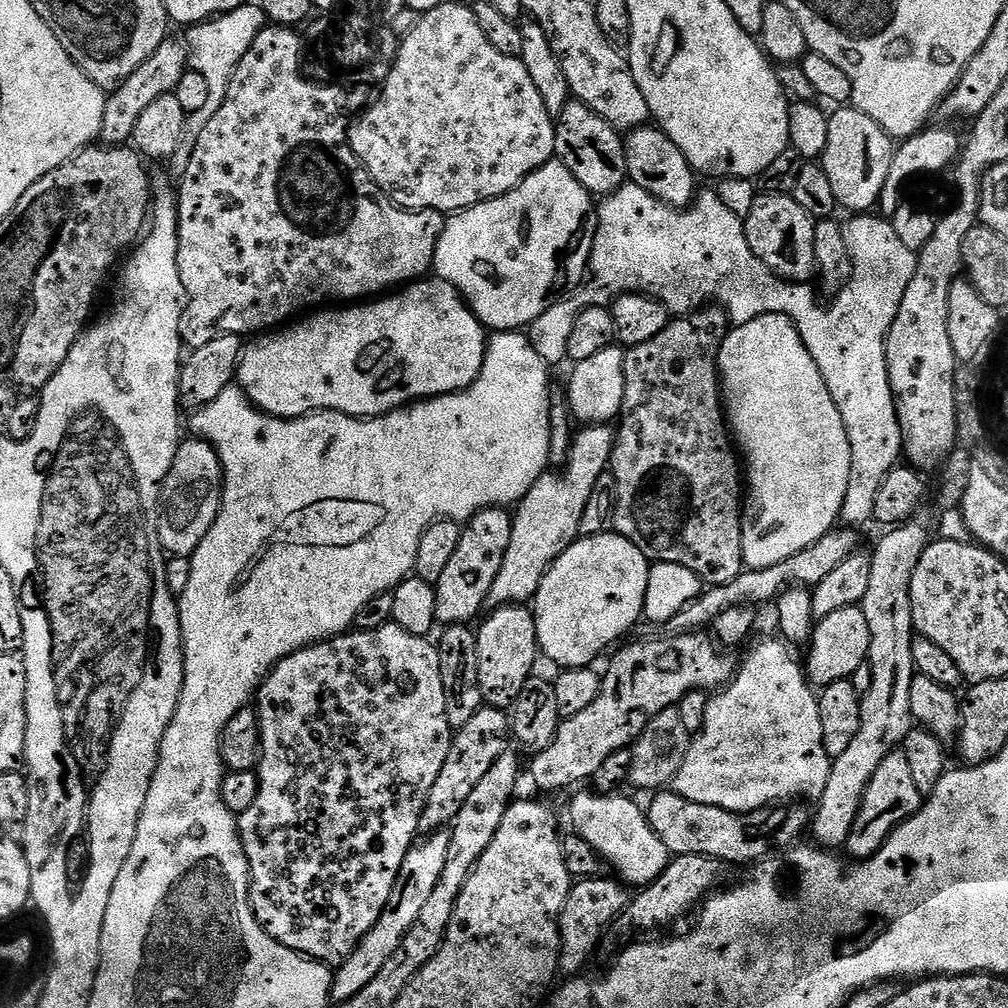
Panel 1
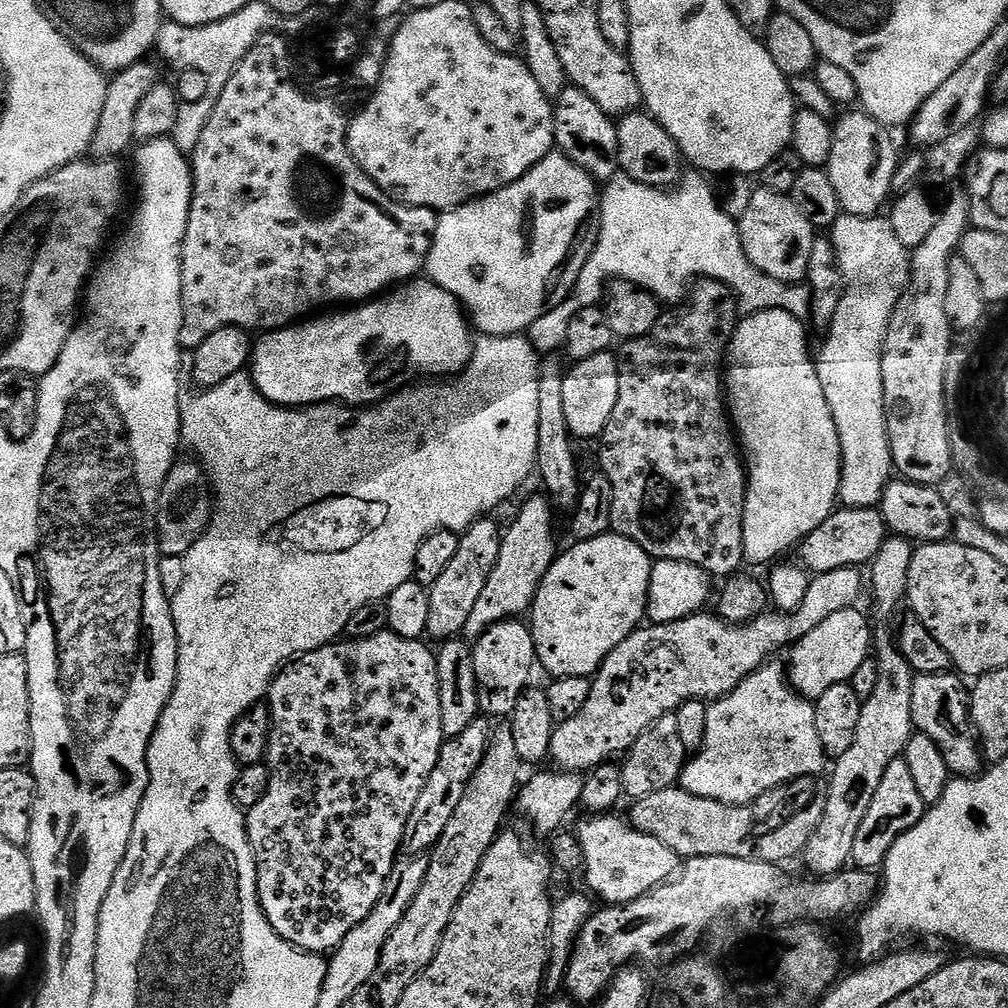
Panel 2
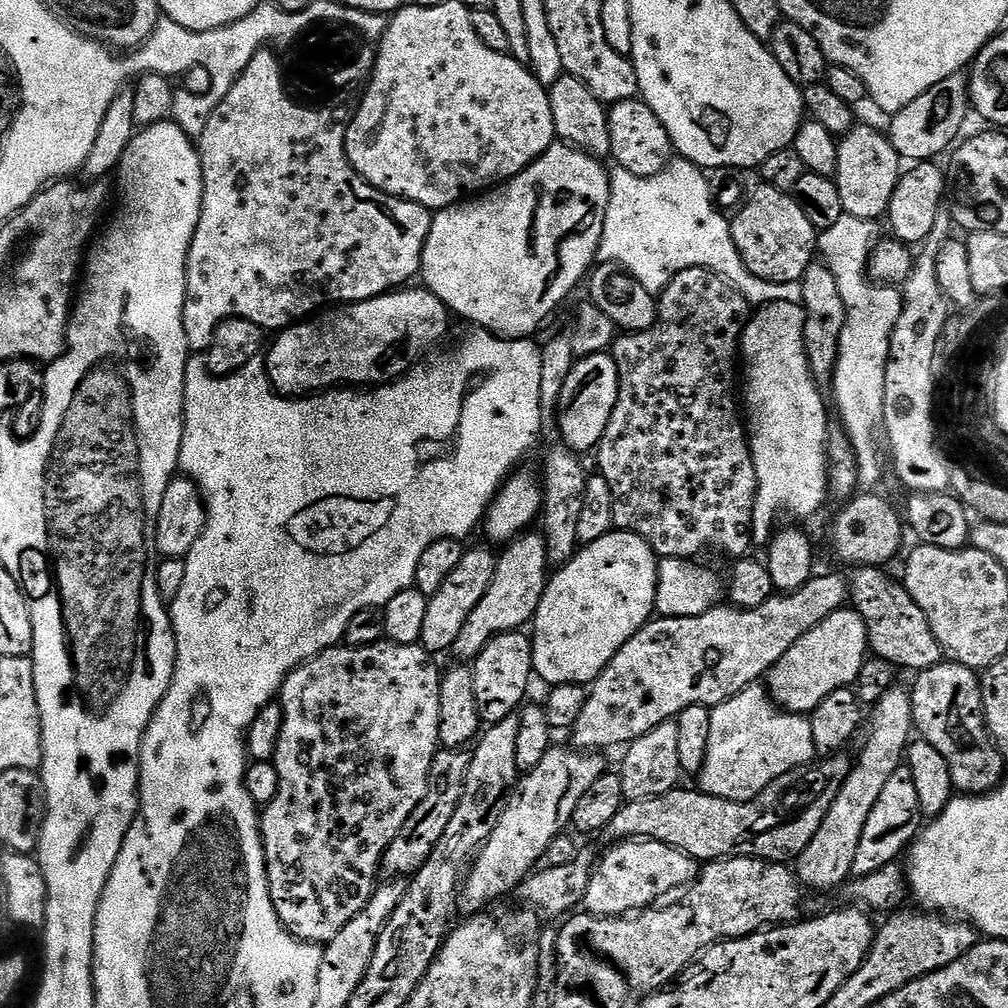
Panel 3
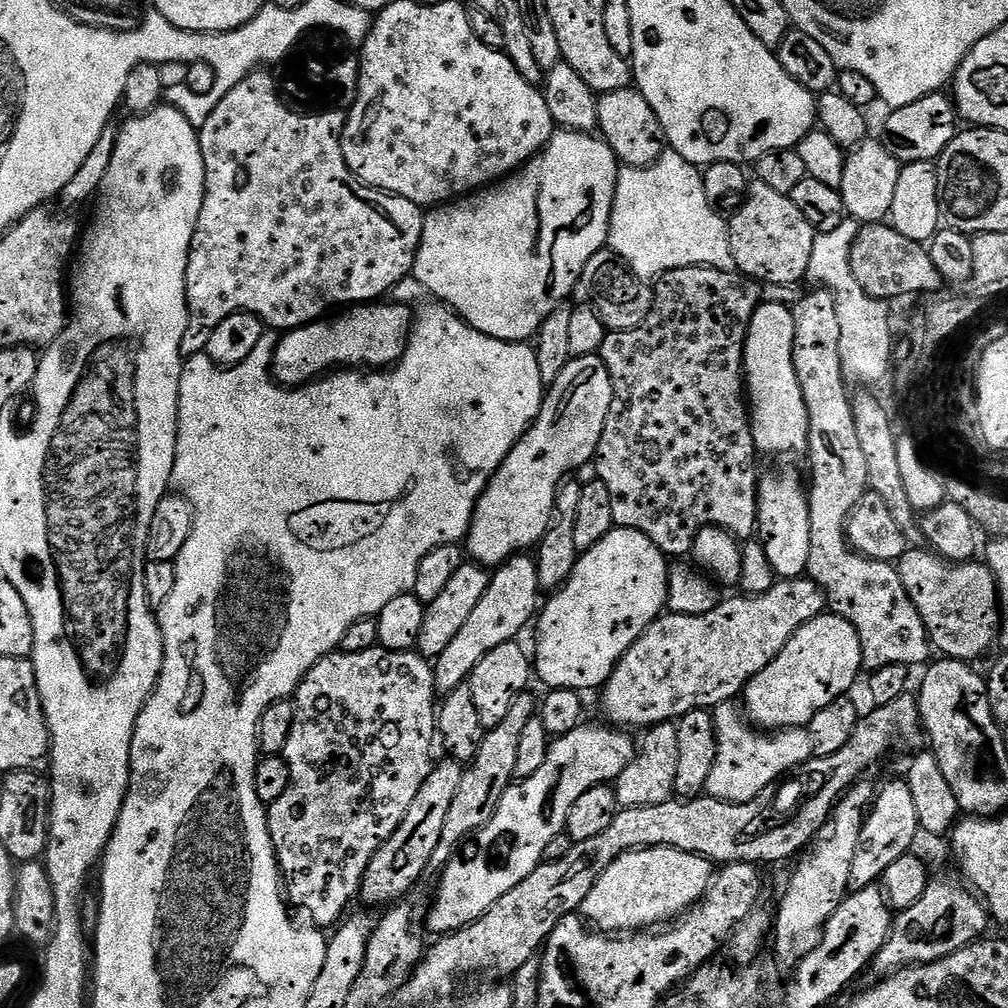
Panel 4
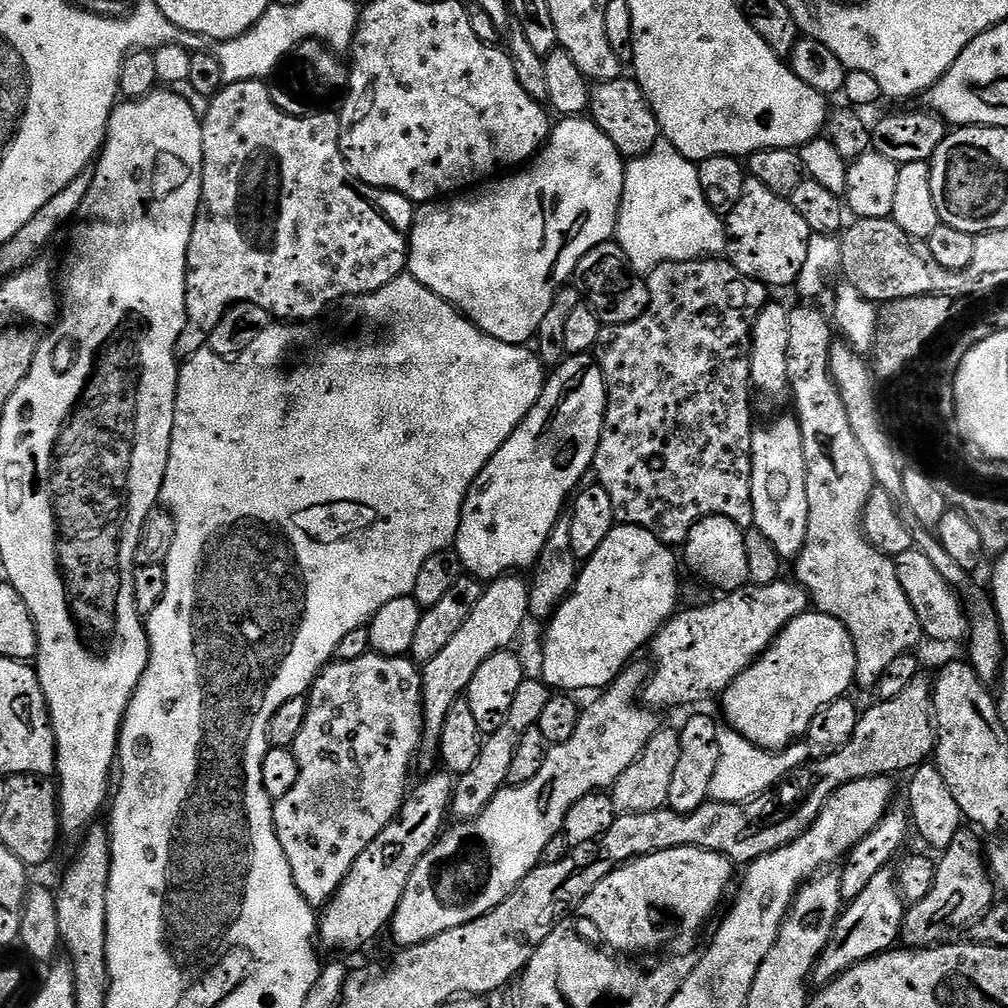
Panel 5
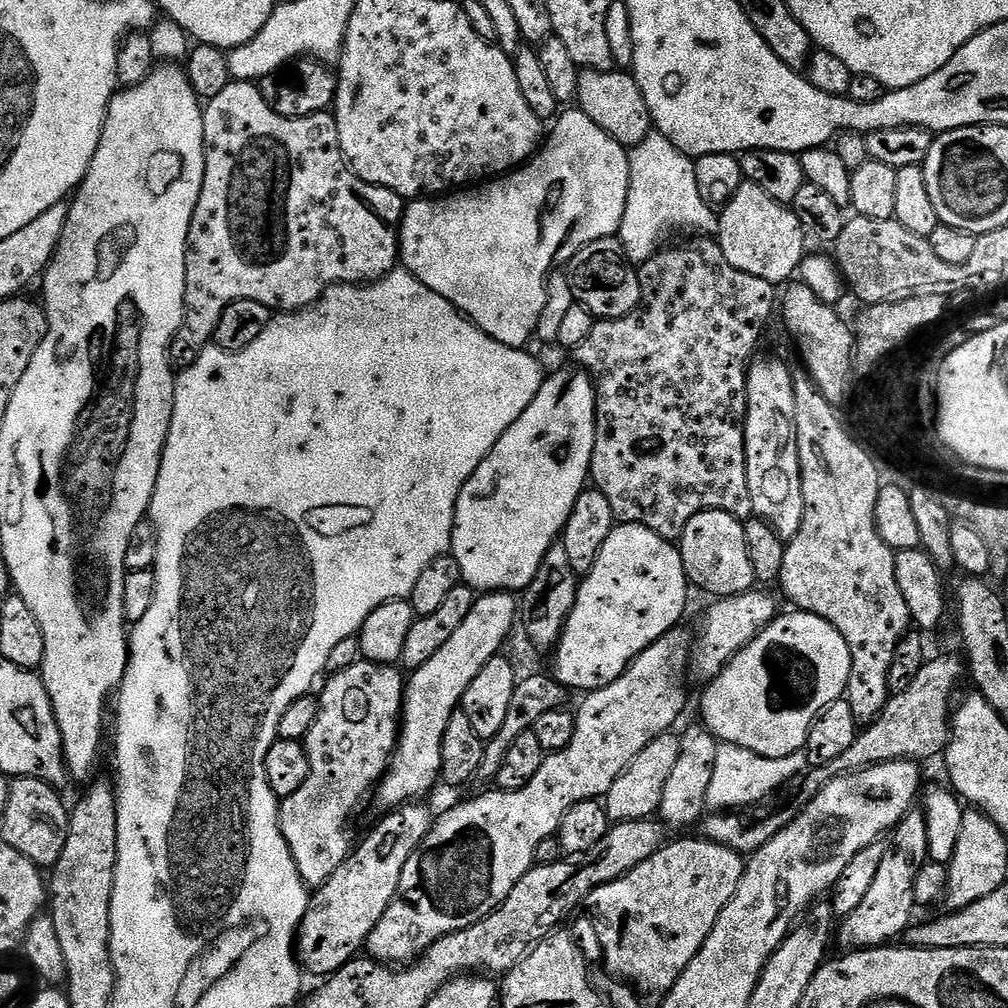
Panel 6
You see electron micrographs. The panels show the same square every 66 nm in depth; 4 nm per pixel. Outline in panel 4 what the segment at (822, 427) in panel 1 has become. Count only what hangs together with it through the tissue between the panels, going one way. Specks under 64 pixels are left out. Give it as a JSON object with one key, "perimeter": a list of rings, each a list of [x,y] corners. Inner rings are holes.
{"perimeter":[[[764,302],[757,308],[754,318],[748,327],[748,337],[744,340],[744,379],[746,381],[746,400],[750,405],[750,419],[752,421],[752,437],[756,443],[757,453],[769,452],[772,456],[784,456],[787,452],[807,453],[808,450],[808,407],[806,398],[802,394],[802,386],[798,386],[798,374],[794,374],[794,318],[791,307],[784,302]]]}

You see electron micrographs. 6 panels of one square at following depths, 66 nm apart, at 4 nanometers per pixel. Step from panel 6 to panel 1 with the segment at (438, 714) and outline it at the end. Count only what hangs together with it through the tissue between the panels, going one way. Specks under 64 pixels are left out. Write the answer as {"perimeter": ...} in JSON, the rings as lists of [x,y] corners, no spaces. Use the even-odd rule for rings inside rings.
{"perimeter":[[[608,424],[581,427],[572,437],[567,464],[559,470],[543,472],[538,482],[534,482],[530,491],[515,505],[510,546],[502,560],[502,570],[498,570],[494,586],[490,586],[489,609],[503,608],[506,604],[527,605],[535,597],[542,578],[554,561],[580,536],[586,502],[590,502],[598,478],[609,471],[615,441],[615,431]]]}

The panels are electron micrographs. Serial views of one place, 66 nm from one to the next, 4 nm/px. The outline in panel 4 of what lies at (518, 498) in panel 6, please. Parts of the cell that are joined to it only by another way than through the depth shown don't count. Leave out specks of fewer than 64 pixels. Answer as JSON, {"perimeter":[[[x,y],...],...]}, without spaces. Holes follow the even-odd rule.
{"perimeter":[[[599,355],[577,356],[558,374],[558,378],[544,393],[538,418],[522,434],[522,438],[512,447],[510,454],[498,466],[498,470],[488,480],[486,490],[478,498],[472,521],[466,537],[466,552],[475,563],[485,566],[505,564],[511,556],[518,556],[535,549],[546,526],[550,526],[550,514],[554,508],[554,498],[560,485],[569,479],[571,472],[579,470],[583,464],[593,463],[602,430],[606,426],[606,414],[610,414],[612,383],[606,366]]]}

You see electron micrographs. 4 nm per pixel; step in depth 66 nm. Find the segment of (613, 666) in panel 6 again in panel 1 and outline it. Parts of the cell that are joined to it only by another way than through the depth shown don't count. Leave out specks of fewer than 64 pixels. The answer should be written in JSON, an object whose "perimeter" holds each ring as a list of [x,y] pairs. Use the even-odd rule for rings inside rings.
{"perimeter":[[[605,534],[603,536],[585,536],[578,538],[571,544],[563,554],[554,561],[548,573],[542,578],[542,582],[538,586],[534,597],[534,615],[536,618],[536,637],[540,643],[540,651],[543,659],[553,660],[557,664],[557,669],[566,668],[586,668],[595,665],[596,659],[607,650],[611,644],[619,645],[625,639],[624,635],[635,626],[641,623],[644,615],[644,603],[646,602],[646,582],[648,581],[648,570],[650,567],[649,560],[642,554],[642,550],[638,550],[638,546],[634,546],[634,542],[630,542],[624,536],[619,534]]]}

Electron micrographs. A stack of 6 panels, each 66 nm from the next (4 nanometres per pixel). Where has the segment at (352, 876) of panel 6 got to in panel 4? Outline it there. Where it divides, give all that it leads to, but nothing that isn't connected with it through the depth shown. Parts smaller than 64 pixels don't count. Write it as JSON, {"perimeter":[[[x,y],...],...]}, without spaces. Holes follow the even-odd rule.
{"perimeter":[[[451,758],[433,763],[432,772],[422,782],[422,790],[414,802],[410,802],[410,810],[406,818],[390,834],[390,838],[376,851],[370,866],[364,875],[360,887],[359,899],[368,904],[384,904],[391,906],[403,901],[404,896],[420,880],[424,871],[429,871],[434,850],[438,850],[438,838],[442,838],[442,826],[446,822],[446,814],[450,811],[450,802],[454,802],[454,793],[462,782],[464,768]]]}

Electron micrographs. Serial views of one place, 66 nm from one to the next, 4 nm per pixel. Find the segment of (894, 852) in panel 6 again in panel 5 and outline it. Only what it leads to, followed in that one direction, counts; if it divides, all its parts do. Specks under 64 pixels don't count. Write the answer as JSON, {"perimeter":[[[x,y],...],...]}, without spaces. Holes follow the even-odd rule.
{"perimeter":[[[891,867],[878,870],[876,877],[866,885],[866,890],[862,890],[858,898],[847,901],[844,911],[836,919],[830,942],[826,942],[826,950],[822,950],[816,960],[815,983],[820,986],[829,984],[835,976],[841,976],[846,970],[858,966],[858,962],[889,951],[900,939],[905,911],[906,902],[900,897],[900,889],[896,886],[895,871]]]}

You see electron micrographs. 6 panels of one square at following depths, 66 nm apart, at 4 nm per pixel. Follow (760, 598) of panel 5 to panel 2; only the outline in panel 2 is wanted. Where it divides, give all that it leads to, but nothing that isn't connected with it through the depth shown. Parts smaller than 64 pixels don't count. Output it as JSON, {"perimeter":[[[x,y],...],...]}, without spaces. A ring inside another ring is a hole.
{"perimeter":[[[843,568],[842,570],[826,570],[813,575],[808,582],[806,598],[802,606],[793,612],[769,610],[754,618],[749,624],[728,624],[715,614],[697,614],[690,618],[682,618],[669,624],[652,624],[641,626],[626,638],[602,662],[602,666],[591,677],[592,689],[586,707],[570,722],[556,725],[550,760],[557,769],[577,774],[587,774],[599,764],[609,763],[612,756],[619,757],[627,753],[629,748],[638,742],[641,734],[663,716],[675,714],[682,705],[691,700],[715,702],[721,696],[730,694],[750,674],[758,671],[763,664],[773,659],[775,652],[791,649],[793,644],[806,638],[814,626],[826,622],[833,614],[842,610],[850,610],[861,602],[860,591],[865,591],[866,576],[860,568]]]}

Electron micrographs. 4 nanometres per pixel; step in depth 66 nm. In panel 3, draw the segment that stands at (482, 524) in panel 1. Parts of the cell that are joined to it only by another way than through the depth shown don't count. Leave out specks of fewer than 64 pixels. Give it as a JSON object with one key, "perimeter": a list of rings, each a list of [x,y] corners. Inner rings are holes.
{"perimeter":[[[469,547],[462,562],[458,562],[457,568],[450,573],[450,578],[446,578],[446,583],[438,589],[438,594],[428,597],[426,618],[420,635],[420,644],[426,651],[433,654],[451,653],[454,642],[458,642],[458,634],[462,634],[462,626],[466,626],[466,618],[474,614],[474,606],[482,602],[482,594],[490,590],[497,553],[491,547],[488,548]]]}

